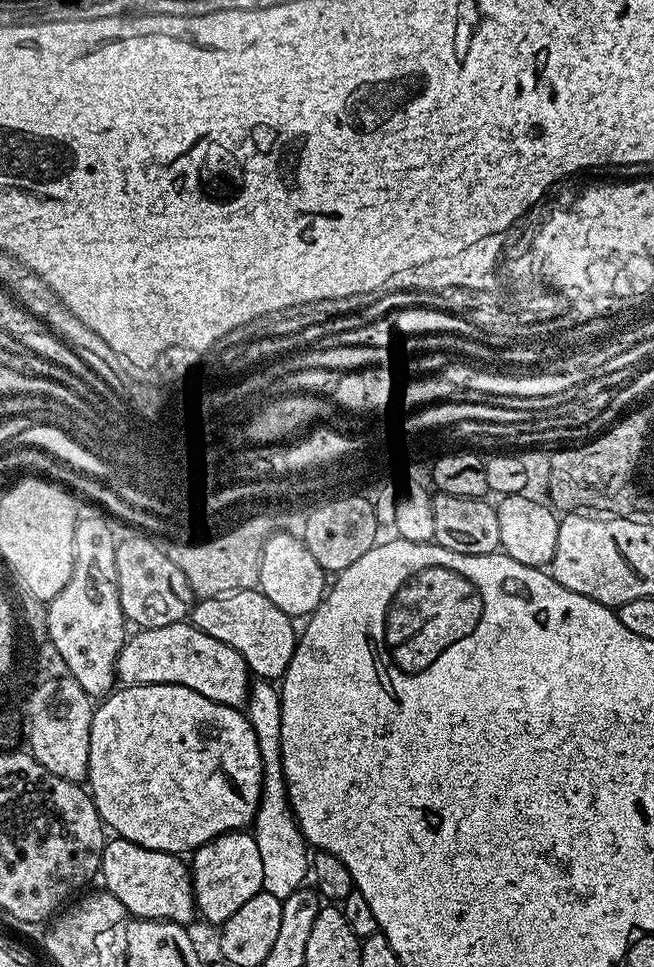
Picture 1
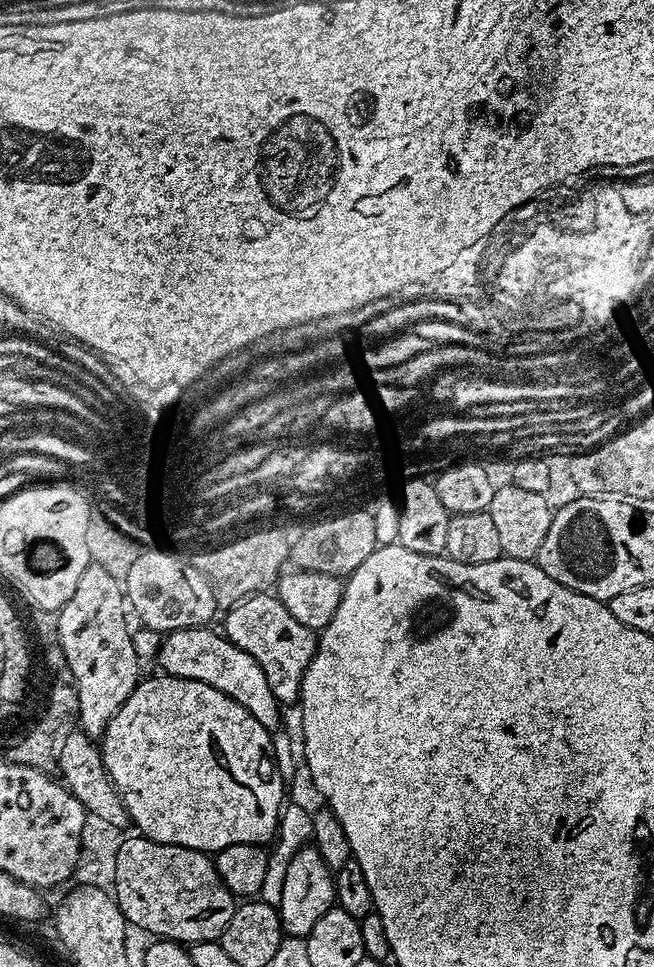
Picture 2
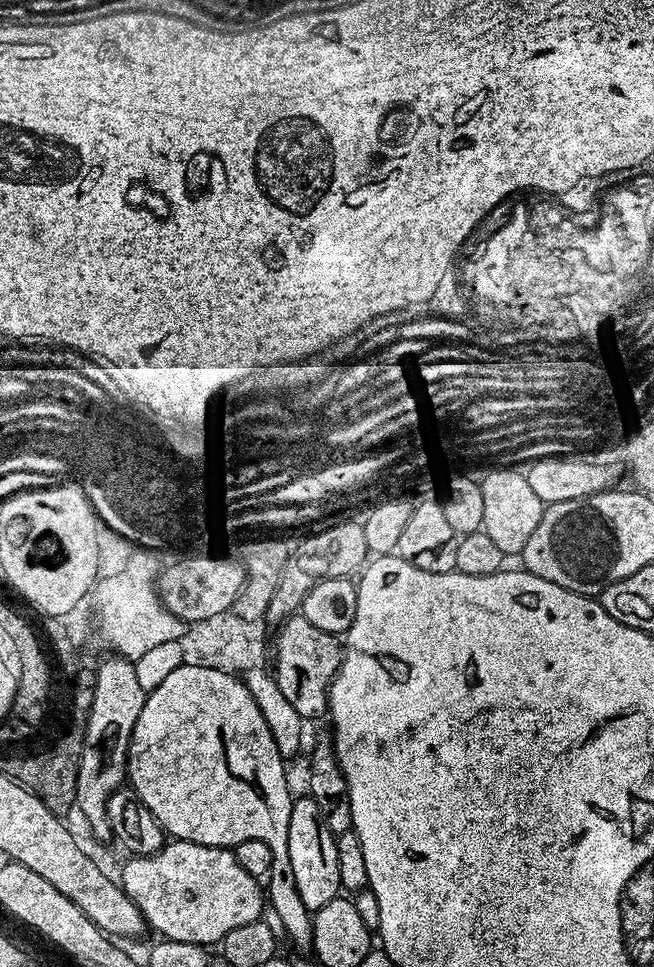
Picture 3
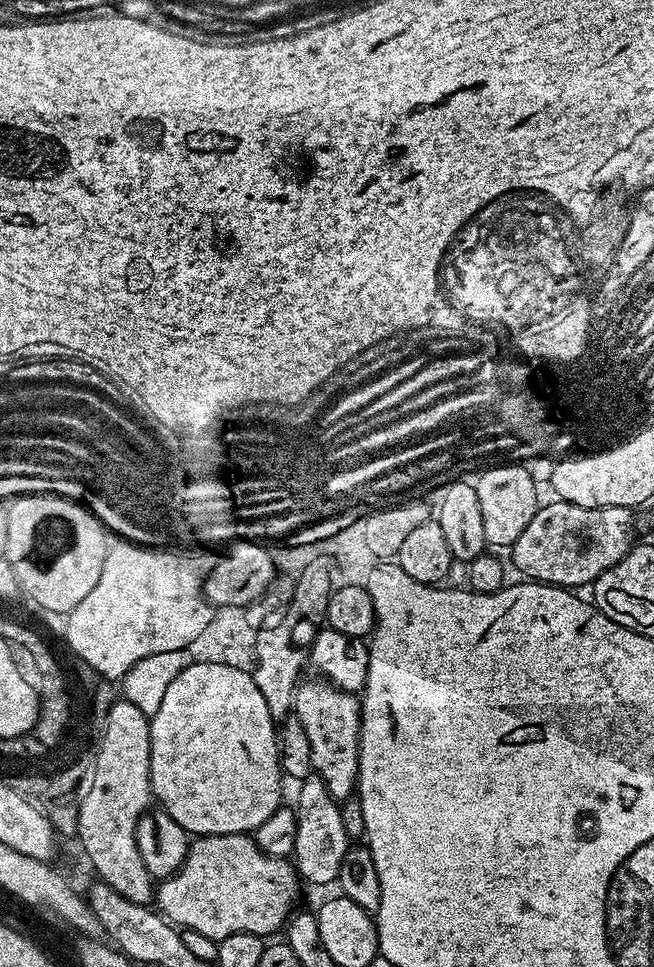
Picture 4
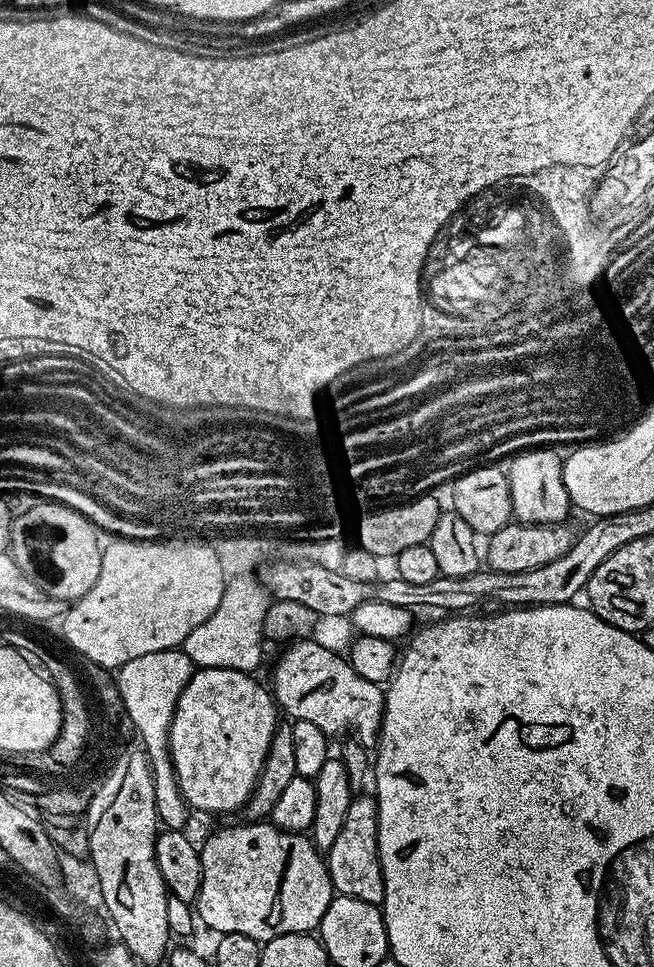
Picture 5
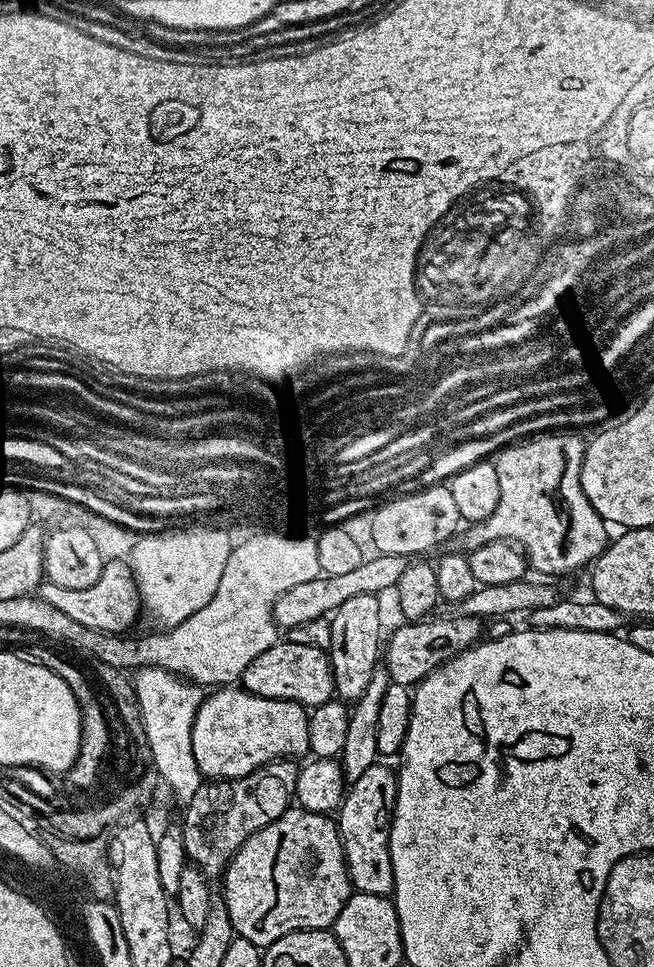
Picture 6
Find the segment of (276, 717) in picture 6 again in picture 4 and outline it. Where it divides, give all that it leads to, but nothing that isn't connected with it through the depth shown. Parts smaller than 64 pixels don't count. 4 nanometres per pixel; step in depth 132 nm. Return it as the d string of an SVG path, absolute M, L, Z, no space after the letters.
M193 662L167 687L148 729L150 782L155 803L193 837L255 833L256 828L282 806L278 724L270 710L266 710L266 701L258 686L254 686L251 671Z

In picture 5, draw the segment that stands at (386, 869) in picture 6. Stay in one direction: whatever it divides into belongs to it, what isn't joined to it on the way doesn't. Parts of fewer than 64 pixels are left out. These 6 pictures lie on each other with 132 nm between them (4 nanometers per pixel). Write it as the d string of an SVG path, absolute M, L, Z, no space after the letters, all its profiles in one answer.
M372 794L355 795L350 802L350 810L346 810L346 818L342 822L342 830L338 838L334 838L334 846L326 850L328 873L332 879L333 889L341 896L358 898L362 902L380 906L384 902L384 875L380 865L380 851L378 850L378 810L376 797Z

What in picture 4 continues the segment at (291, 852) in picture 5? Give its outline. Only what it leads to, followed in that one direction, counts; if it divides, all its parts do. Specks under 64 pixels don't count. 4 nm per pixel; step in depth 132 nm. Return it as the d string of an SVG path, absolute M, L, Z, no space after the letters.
M218 834L193 839L182 866L173 876L159 881L154 892L154 904L165 920L181 929L197 931L219 942L230 934L249 932L255 936L271 937L271 932L279 933L297 907L302 881L293 865L282 856L267 856L251 835Z

